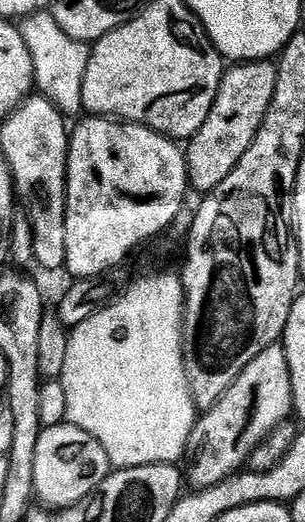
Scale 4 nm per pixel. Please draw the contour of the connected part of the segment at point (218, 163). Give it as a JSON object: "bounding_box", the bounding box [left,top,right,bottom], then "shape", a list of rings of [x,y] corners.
{"bounding_box":[186,60,277,192],"shape":[[[259,60],[231,65],[223,73],[212,112],[208,112],[208,120],[204,120],[201,128],[189,139],[186,150],[190,184],[195,191],[213,192],[240,165],[244,152],[248,152],[252,140],[256,140],[256,132],[260,132],[260,124],[264,124],[268,104],[272,104],[277,71],[273,61]]]}

